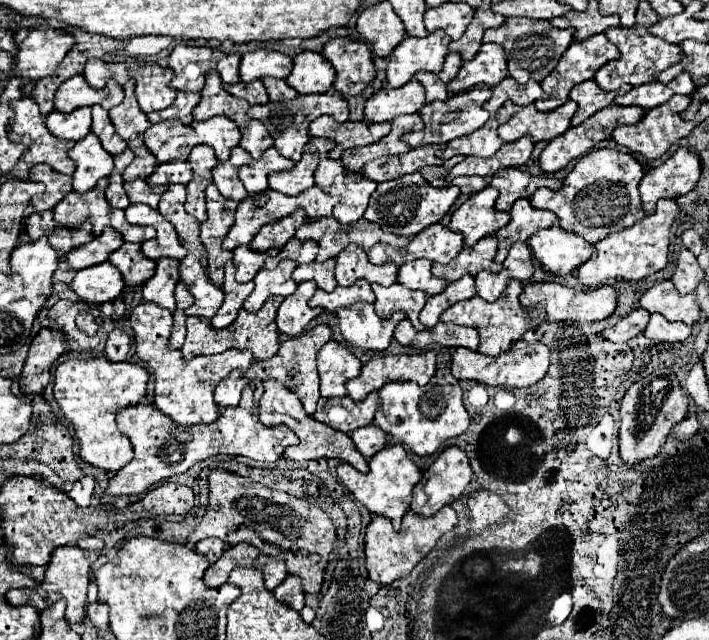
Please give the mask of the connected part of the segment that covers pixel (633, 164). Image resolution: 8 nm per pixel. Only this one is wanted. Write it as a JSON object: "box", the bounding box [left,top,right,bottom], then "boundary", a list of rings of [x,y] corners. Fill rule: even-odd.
{"box":[530,149,646,243],"boundary":[[[596,149],[576,163],[576,167],[564,179],[560,191],[540,189],[532,195],[530,203],[536,209],[548,209],[556,213],[564,231],[576,233],[588,243],[598,243],[610,233],[632,227],[646,215],[638,193],[642,175],[644,169],[640,173],[640,163],[630,153],[622,153],[616,149]]]}

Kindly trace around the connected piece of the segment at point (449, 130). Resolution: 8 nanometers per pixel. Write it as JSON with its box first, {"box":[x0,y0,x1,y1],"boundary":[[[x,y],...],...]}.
{"box":[406,87,492,147],"boundary":[[[476,87],[472,91],[466,91],[464,95],[452,95],[446,101],[432,101],[432,103],[428,103],[420,111],[420,117],[424,121],[424,129],[420,133],[408,133],[406,135],[406,141],[412,147],[420,147],[420,145],[446,145],[452,139],[470,135],[472,131],[480,129],[490,119],[490,113],[484,109],[484,103],[490,97],[492,97],[492,91],[490,89]]]}

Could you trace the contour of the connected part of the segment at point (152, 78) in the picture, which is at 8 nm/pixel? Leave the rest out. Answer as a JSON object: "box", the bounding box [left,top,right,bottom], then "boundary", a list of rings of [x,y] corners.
{"box":[134,63,176,113],"boundary":[[[142,63],[134,73],[136,79],[136,97],[144,113],[160,111],[170,107],[176,97],[176,91],[170,87],[174,71],[162,67],[160,63]]]}

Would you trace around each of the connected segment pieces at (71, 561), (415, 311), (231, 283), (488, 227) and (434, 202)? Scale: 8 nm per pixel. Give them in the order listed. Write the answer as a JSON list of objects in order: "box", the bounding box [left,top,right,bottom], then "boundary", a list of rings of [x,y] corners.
[{"box":[8,547,98,623],"boundary":[[[58,547],[58,551],[52,553],[50,563],[46,565],[46,579],[44,583],[40,583],[36,589],[12,589],[8,593],[8,601],[12,605],[32,605],[38,611],[48,609],[52,603],[56,603],[58,599],[66,599],[68,607],[66,607],[66,621],[68,623],[82,623],[86,617],[86,589],[90,583],[90,567],[92,563],[98,559],[98,555],[94,551],[86,551],[80,547]]]},{"box":[372,283,426,331],"boundary":[[[394,283],[390,287],[382,287],[382,285],[372,285],[372,291],[376,295],[376,313],[380,317],[390,317],[396,311],[404,311],[408,315],[408,319],[412,321],[412,325],[416,327],[416,331],[424,331],[426,327],[420,323],[418,315],[426,303],[426,293],[422,291],[412,291],[400,283]]]},{"box":[212,261,254,329],"boundary":[[[232,261],[226,263],[224,273],[226,273],[226,277],[224,277],[226,299],[224,299],[222,307],[218,309],[218,313],[212,317],[212,325],[214,325],[216,329],[228,327],[228,325],[236,319],[238,311],[240,311],[242,305],[244,305],[244,299],[246,299],[246,297],[252,293],[252,289],[254,289],[254,283],[252,283],[252,281],[250,281],[250,283],[238,283],[238,281],[234,279],[236,267],[234,267]]]},{"box":[450,187,510,247],"boundary":[[[486,187],[484,191],[480,193],[474,193],[470,195],[454,213],[452,213],[452,219],[450,219],[450,229],[452,231],[458,231],[464,235],[464,247],[472,247],[474,243],[478,243],[482,237],[488,237],[492,233],[496,233],[498,229],[506,227],[510,223],[510,213],[500,213],[494,209],[494,201],[498,199],[498,189],[494,187]]]},{"box":[364,173,460,237],"boundary":[[[420,173],[404,175],[400,179],[378,185],[378,189],[372,193],[364,219],[378,223],[382,227],[382,231],[386,231],[386,233],[414,237],[420,231],[424,231],[426,227],[438,223],[450,211],[450,207],[458,199],[458,195],[460,195],[460,189],[454,185],[444,187],[444,189],[434,189],[430,183],[426,183],[422,179]]]}]

